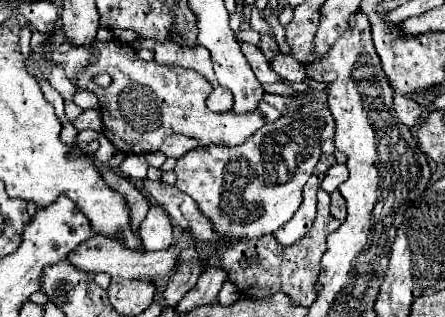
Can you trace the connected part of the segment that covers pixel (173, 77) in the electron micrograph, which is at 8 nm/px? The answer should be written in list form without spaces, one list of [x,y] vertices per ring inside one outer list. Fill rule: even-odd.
[[[121,40],[97,42],[97,48],[101,50],[101,58],[95,64],[89,64],[87,48],[73,48],[67,54],[55,50],[49,54],[49,60],[51,64],[63,64],[65,74],[71,78],[71,82],[75,82],[77,78],[79,88],[97,94],[101,104],[103,134],[119,152],[147,154],[159,150],[165,156],[181,158],[185,152],[197,146],[243,144],[263,126],[263,116],[257,110],[249,114],[209,112],[209,108],[205,106],[205,98],[211,92],[211,84],[195,70],[179,66],[159,66],[153,60],[145,62],[137,56],[129,42]],[[101,74],[109,74],[113,78],[109,88],[95,84],[95,76]]]

